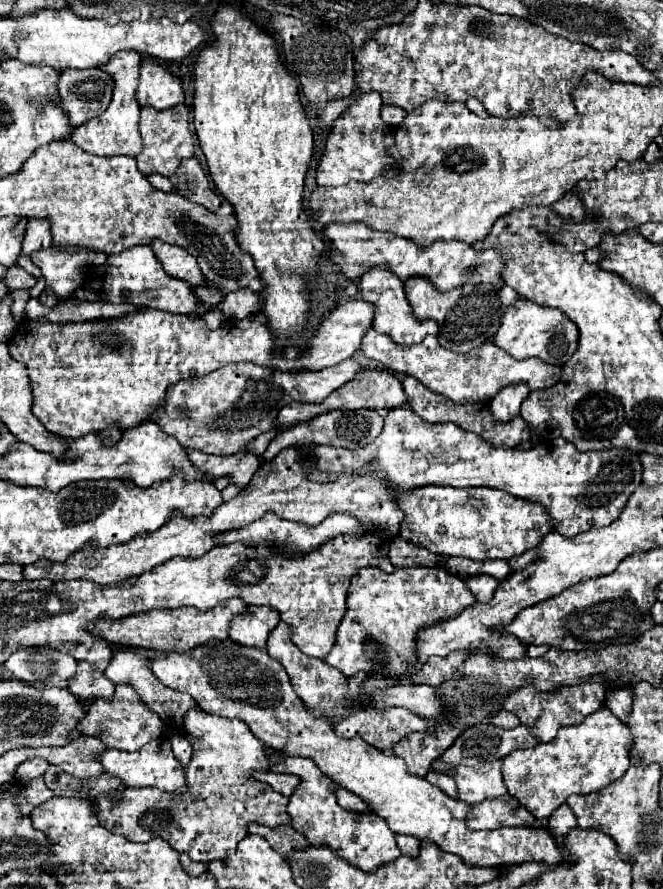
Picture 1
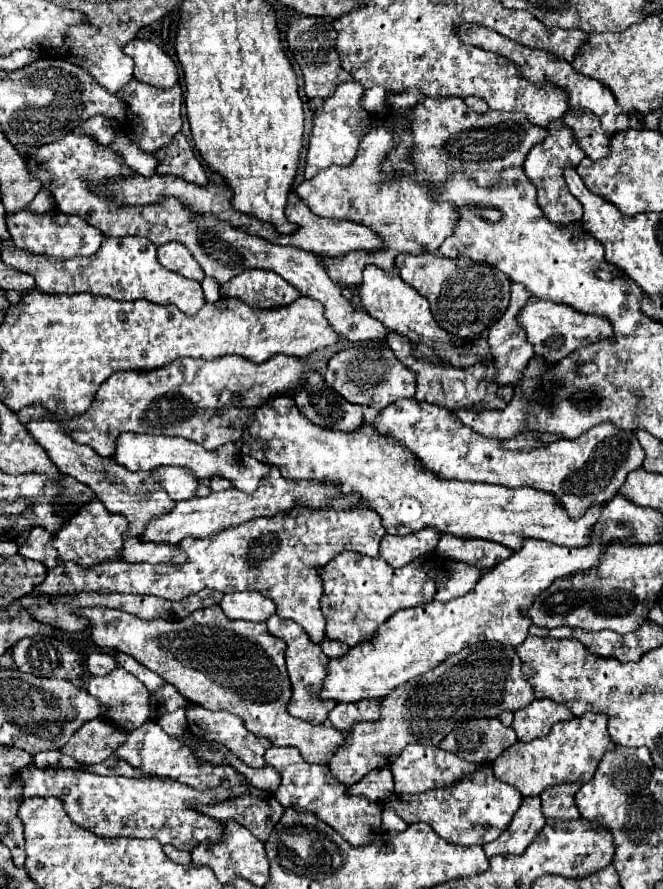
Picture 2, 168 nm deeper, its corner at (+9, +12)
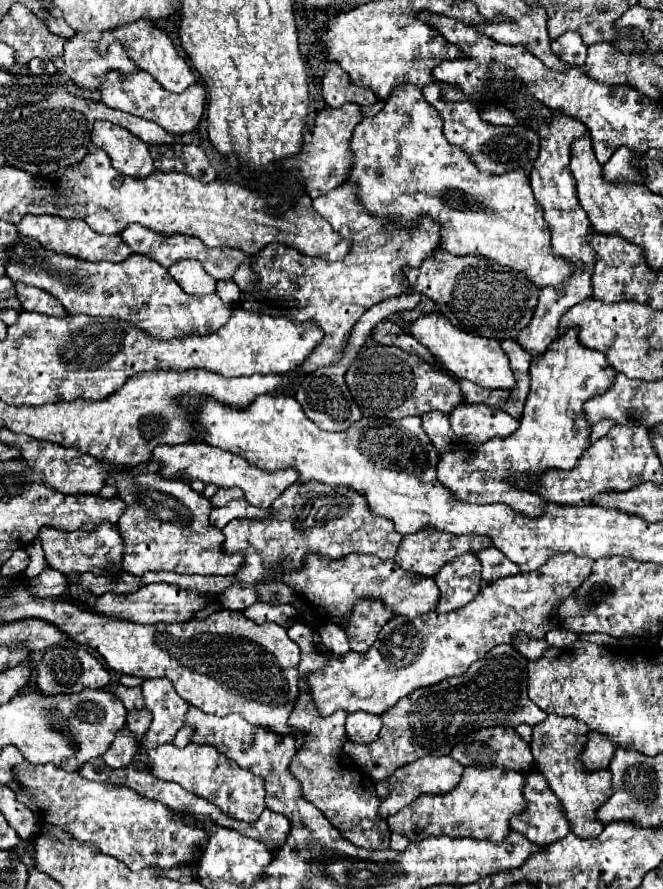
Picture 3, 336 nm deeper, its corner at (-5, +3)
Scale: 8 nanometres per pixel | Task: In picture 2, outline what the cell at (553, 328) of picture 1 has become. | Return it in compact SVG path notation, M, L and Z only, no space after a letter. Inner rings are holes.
M531 298L527 306L519 312L517 320L521 328L527 332L527 340L533 344L535 354L543 356L551 364L563 360L577 348L583 348L587 344L595 344L601 340L609 340L613 336L613 326L607 318L597 314L583 314L565 304L555 304L539 298Z

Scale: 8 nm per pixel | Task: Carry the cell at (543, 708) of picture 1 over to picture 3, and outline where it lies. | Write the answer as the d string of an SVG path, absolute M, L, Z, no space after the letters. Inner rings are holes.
M549 713L543 723L533 727L531 739L531 753L535 757L537 769L543 773L551 791L561 801L571 831L579 837L595 837L603 831L603 825L595 821L595 809L599 809L599 805L607 801L607 793L611 793L609 769L605 769L603 773L583 773L583 769L579 769L577 757L583 741L587 741L587 733L587 725L583 725L575 717L559 717L557 713Z

